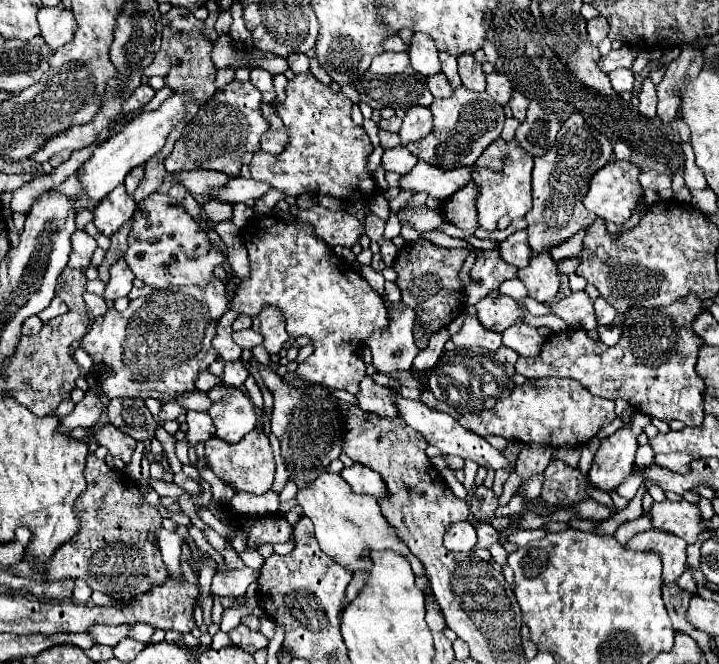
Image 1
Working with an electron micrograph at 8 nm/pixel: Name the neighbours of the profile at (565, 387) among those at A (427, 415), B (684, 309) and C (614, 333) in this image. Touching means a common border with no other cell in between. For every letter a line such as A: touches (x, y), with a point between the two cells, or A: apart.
A: touches (470, 430)
B: touches (575, 380)
C: apart

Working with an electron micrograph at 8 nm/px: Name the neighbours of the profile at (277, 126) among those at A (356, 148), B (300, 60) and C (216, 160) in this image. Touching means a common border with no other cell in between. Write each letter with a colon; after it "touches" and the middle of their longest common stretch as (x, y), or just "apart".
A: touches (286, 133)
B: apart
C: touches (267, 127)

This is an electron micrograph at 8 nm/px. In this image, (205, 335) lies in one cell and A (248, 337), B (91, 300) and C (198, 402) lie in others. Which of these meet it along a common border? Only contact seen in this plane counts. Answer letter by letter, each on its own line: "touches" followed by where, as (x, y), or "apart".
A: apart
B: touches (101, 316)
C: touches (184, 392)

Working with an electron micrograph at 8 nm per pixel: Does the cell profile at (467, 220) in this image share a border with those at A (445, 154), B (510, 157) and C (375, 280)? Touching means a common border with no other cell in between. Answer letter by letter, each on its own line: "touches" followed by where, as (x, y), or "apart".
A: apart
B: touches (475, 202)
C: apart

